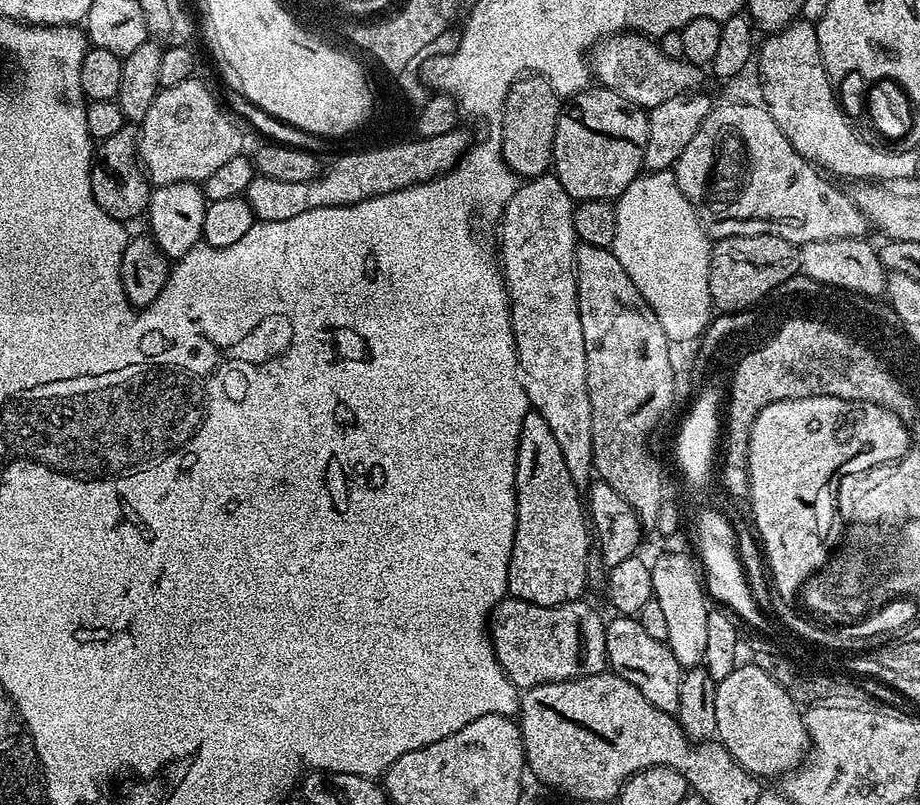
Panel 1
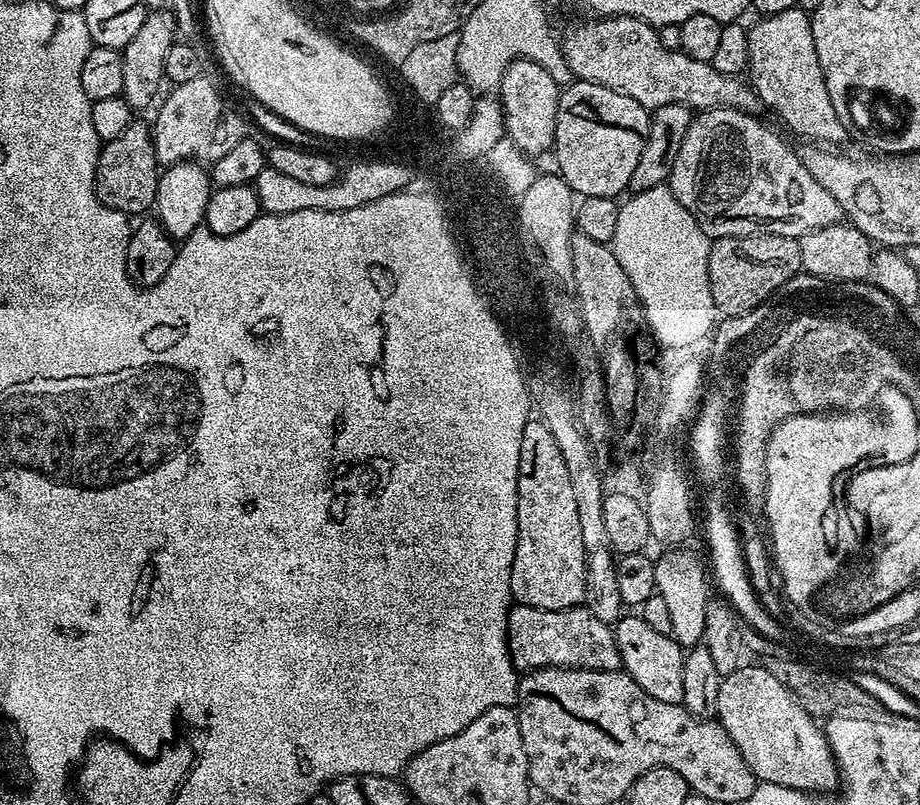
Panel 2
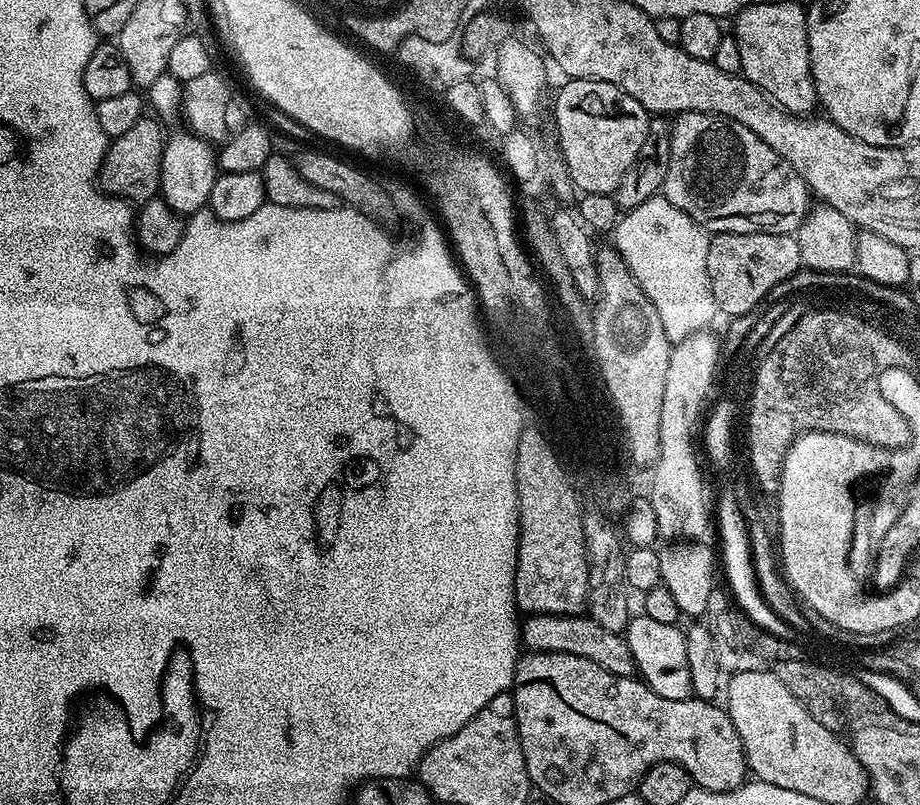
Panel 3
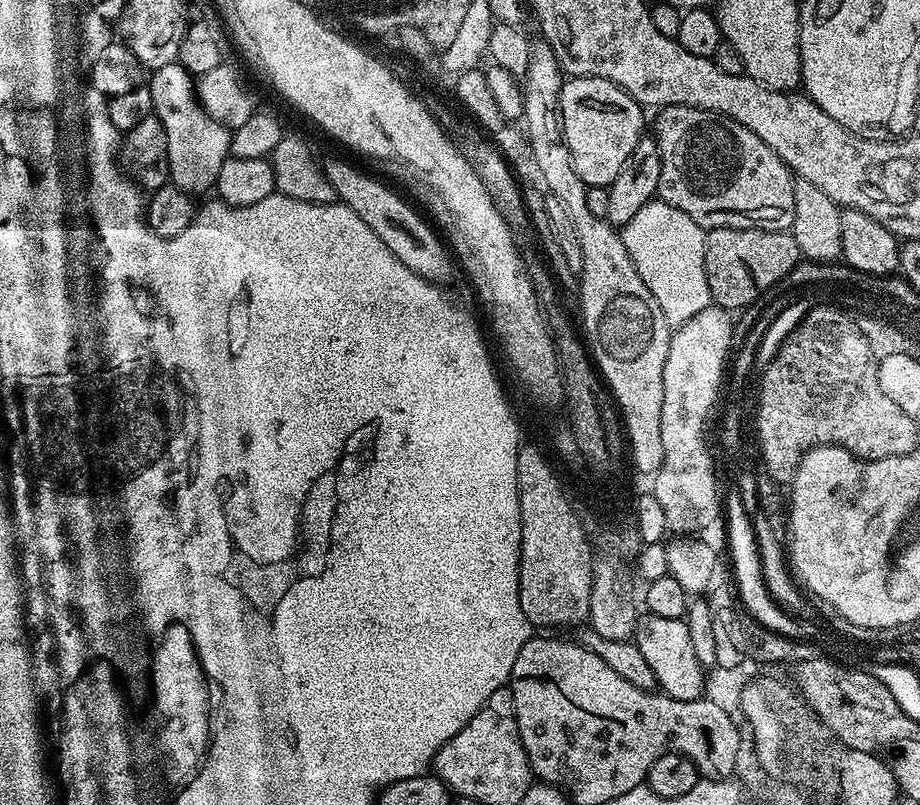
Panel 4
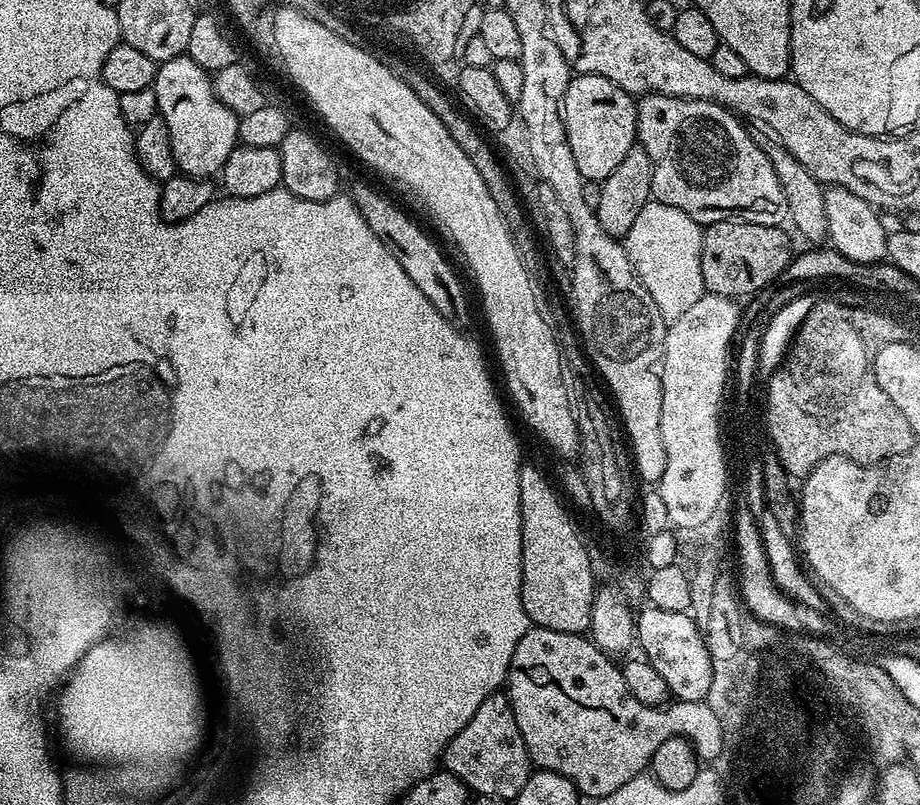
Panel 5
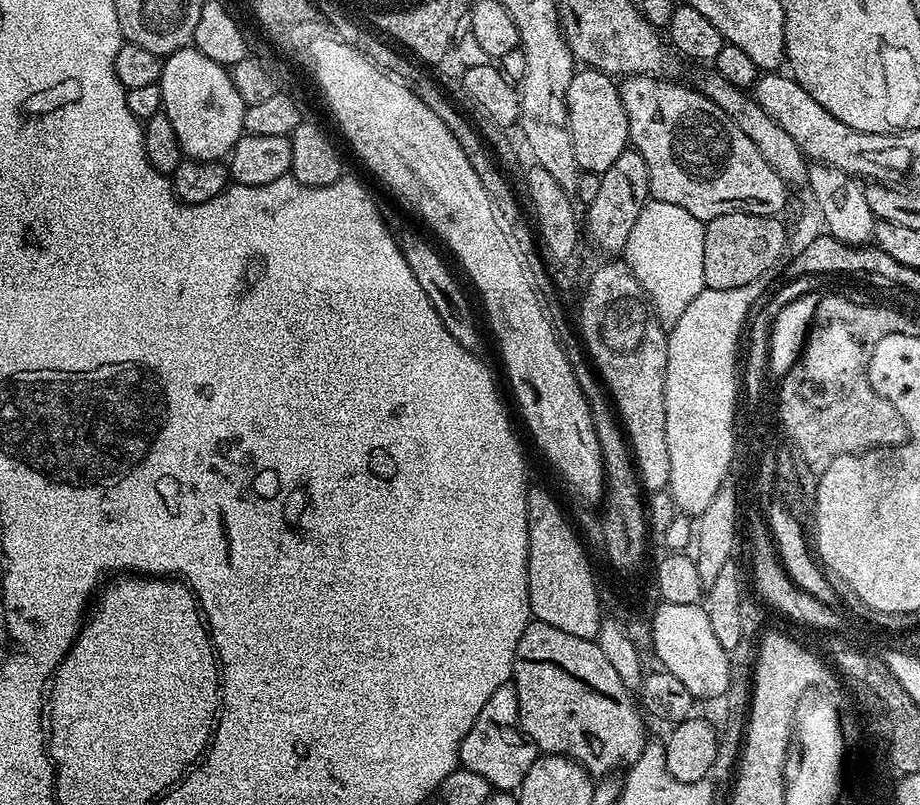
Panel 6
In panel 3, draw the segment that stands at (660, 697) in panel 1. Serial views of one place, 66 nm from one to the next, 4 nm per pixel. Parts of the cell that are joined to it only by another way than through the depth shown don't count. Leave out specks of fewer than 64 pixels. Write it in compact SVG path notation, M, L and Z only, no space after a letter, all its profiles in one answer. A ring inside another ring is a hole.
M636 614L628 621L626 639L630 646L630 654L634 654L639 679L648 684L650 690L654 690L654 694L662 694L662 698L686 700L692 696L690 662L686 662L684 632L678 629L676 624L654 622L654 618Z

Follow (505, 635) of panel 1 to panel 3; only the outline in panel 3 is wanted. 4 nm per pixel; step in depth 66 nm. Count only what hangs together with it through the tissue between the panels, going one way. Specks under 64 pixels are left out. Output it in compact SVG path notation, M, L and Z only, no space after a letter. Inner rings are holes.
M587 614L578 616L529 615L522 624L522 644L528 652L578 654L578 658L590 658L590 662L598 662L598 666L602 666L602 670L610 670L610 674L631 677L637 675L634 654L630 654L627 639L619 632L611 632L603 626L598 626L598 622L594 622Z

